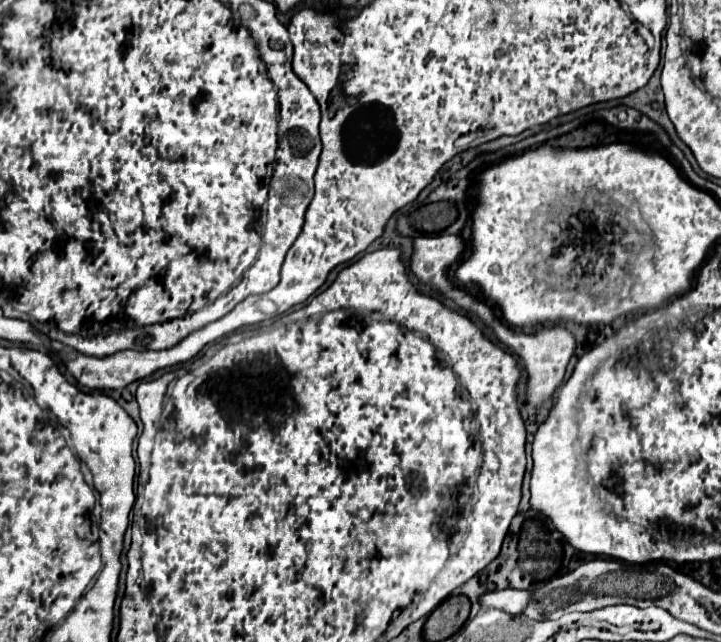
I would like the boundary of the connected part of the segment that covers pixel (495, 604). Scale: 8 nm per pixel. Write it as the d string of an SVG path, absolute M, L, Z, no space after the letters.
M503 589L503 591L489 591L479 597L479 605L483 609L499 609L509 615L519 615L519 609L527 605L527 597L531 591L519 591L519 589Z

